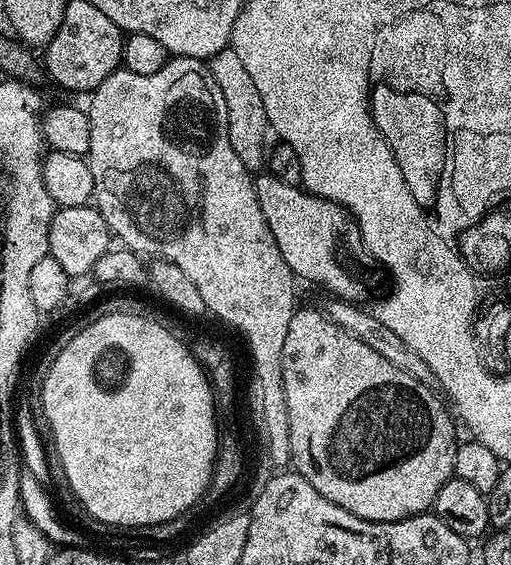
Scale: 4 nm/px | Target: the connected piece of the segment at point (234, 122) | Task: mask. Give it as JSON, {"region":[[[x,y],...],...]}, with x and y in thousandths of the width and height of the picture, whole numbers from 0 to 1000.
{"region":[[[452,81],[440,83],[417,104],[411,104],[409,119],[415,133],[421,135],[423,147],[429,149],[444,179],[446,198],[446,237],[452,241],[452,255],[460,264],[460,273],[474,283],[477,294],[491,304],[505,303],[521,285],[523,257],[519,251],[526,242],[524,216],[521,212],[521,193],[515,191],[515,177],[509,175],[507,163],[501,161],[499,142],[485,133],[483,120],[476,115],[476,106],[458,92]]]}

